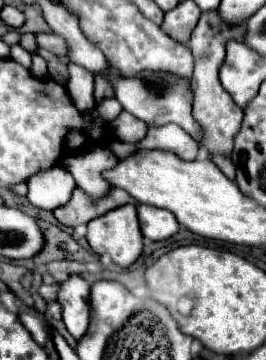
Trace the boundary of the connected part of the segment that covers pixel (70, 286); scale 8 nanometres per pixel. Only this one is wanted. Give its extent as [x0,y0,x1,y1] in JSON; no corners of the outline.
[57,275,91,341]

